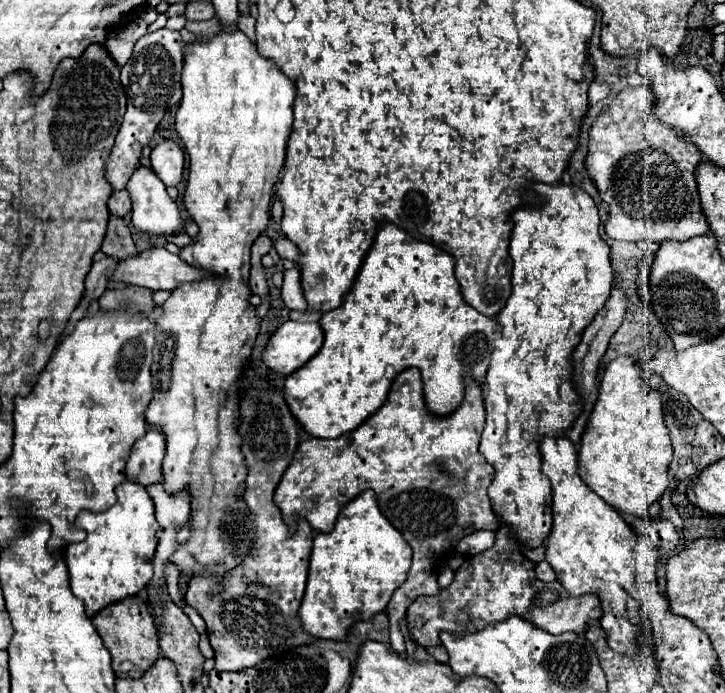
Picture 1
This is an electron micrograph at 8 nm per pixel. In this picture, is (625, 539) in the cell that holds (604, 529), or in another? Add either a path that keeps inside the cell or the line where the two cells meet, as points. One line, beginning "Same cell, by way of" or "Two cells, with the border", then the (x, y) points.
Same cell, by way of (619, 525)

